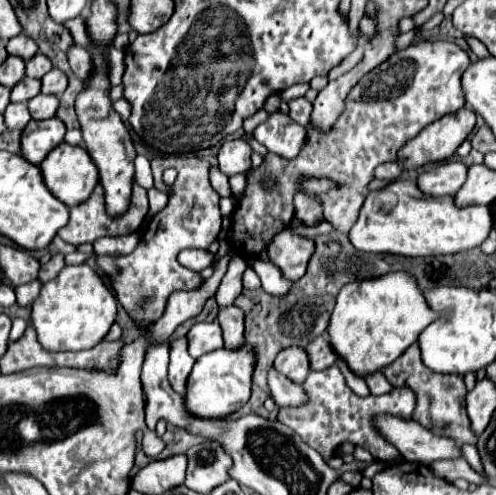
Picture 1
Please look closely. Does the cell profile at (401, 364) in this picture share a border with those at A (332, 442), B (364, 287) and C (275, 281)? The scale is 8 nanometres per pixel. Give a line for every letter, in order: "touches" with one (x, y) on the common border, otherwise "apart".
A: touches (412, 392)
B: touches (399, 356)
C: apart

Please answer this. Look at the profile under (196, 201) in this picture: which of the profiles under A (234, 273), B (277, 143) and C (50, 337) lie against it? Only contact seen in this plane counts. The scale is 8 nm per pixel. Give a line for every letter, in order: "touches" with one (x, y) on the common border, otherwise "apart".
A: apart
B: apart
C: touches (112, 291)

